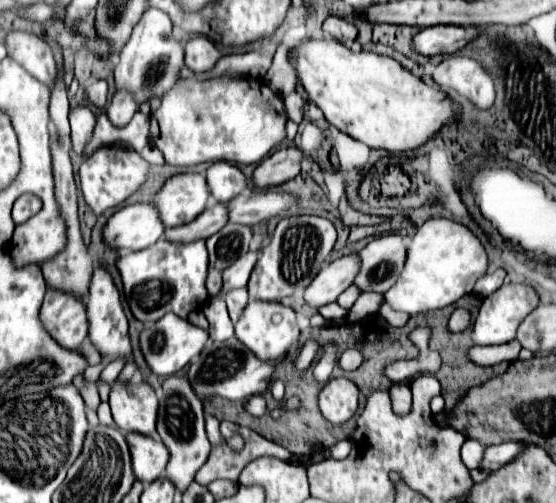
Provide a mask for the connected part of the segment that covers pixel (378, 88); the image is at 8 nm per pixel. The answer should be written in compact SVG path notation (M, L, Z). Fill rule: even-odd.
M322 38L302 40L302 44L292 50L292 62L296 68L296 78L304 86L308 98L322 110L324 118L340 132L364 142L370 148L384 148L388 152L418 148L454 116L454 106L444 92L426 86L422 80L418 80L388 56L372 52L352 52L338 40Z

